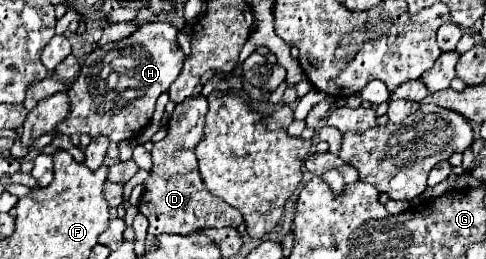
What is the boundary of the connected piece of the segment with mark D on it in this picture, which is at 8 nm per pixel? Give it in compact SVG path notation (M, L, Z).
M187 99L175 105L171 123L167 127L167 137L153 145L153 167L151 175L143 183L143 195L139 201L139 211L149 221L149 233L173 233L173 235L191 235L201 229L221 229L237 227L243 223L243 217L233 207L227 207L223 199L215 197L203 183L197 167L195 147L203 139L203 125L207 113L207 99Z

